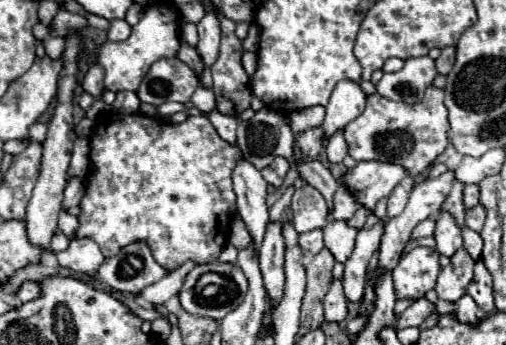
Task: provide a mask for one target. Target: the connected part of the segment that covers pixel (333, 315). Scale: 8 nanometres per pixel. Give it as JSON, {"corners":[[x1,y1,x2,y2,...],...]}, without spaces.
{"corners":[[333,279,331,281,331,287,323,299,323,305,325,305,325,319,327,321,343,321,345,315,347,315,347,301,345,301,345,295,343,295,343,289,341,289,341,281,339,279]]}

